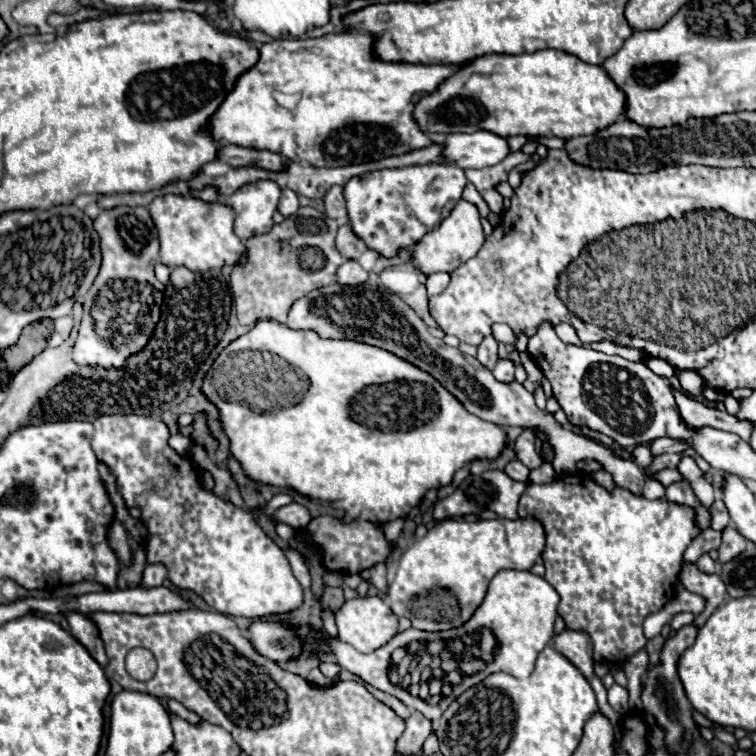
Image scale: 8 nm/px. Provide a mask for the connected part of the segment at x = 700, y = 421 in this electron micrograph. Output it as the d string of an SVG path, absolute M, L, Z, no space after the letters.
M671 388L675 402L679 406L681 418L685 420L687 426L713 426L719 430L727 430L727 432L735 432L739 434L743 440L749 440L753 424L751 422L741 422L735 416L721 412L717 408L711 408L703 402L697 402L693 396L689 396L687 392L681 392L677 388Z

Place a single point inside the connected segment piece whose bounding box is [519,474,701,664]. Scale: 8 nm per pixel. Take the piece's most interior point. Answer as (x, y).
(613, 557)

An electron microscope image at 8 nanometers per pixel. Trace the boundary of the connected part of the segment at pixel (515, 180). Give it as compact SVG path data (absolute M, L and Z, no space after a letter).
M532 160L529 162L525 162L525 164L520 164L519 166L516 166L509 172L509 178L508 182L511 185L511 187L516 188L521 184L521 171L528 170L529 168L533 168L534 163Z

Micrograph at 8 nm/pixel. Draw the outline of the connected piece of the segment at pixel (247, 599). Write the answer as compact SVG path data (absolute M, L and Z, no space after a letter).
M123 414L123 416L101 416L93 422L93 428L95 428L95 434L93 434L93 440L91 440L91 448L97 456L99 462L107 464L107 468L111 470L111 474L115 476L115 484L117 484L117 490L119 494L123 496L125 504L131 508L139 508L141 510L141 520L147 528L147 564L163 564L167 568L167 578L173 582L173 586L177 590L191 590L195 592L197 596L201 596L213 610L221 612L221 614L229 614L229 616L245 616L245 618L263 618L263 616L269 616L269 614L285 614L285 612L291 612L295 610L297 606L301 606L303 602L303 588L301 584L295 580L295 576L291 574L291 566L287 564L287 558L283 554L283 550L263 532L263 528L257 524L255 516L249 512L249 510L243 510L243 508L237 508L233 506L229 500L223 500L221 496L213 494L211 490L205 490L199 482L199 474L195 470L195 464L187 458L187 456L181 456L177 454L169 444L169 428L167 424L161 420L161 418L155 418L155 416L137 416L137 414Z

